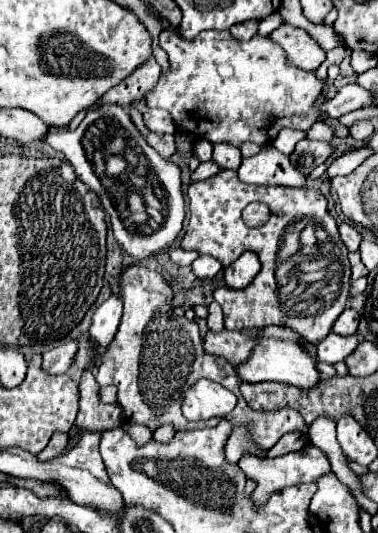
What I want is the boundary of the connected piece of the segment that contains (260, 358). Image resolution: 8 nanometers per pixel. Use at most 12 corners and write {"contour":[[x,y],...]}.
{"contour":[[259,338],[241,382],[311,388],[315,360],[297,342]]}

